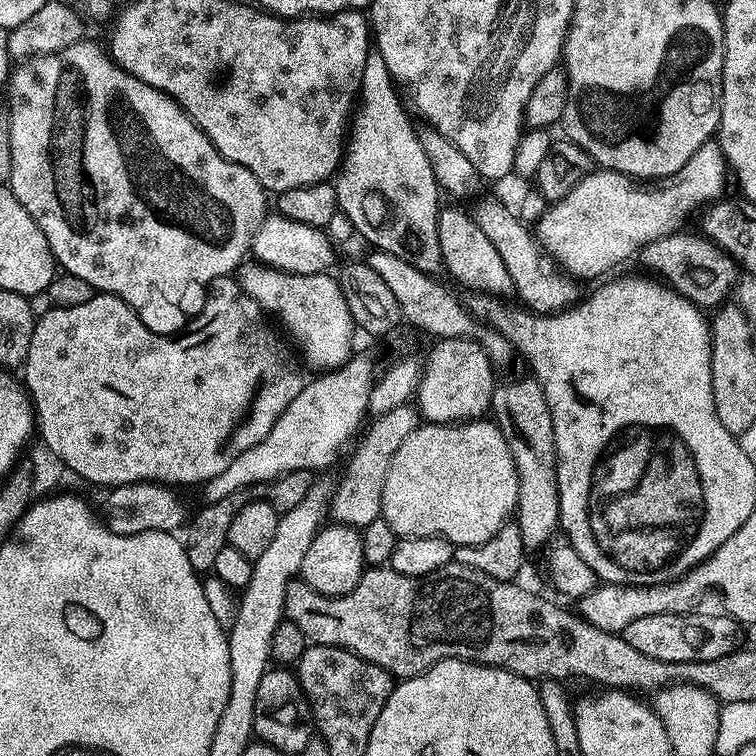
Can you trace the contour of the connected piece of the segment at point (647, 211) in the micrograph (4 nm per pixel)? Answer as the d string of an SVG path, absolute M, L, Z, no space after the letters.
M716 142L703 144L694 154L694 158L690 158L690 162L682 166L682 170L678 170L675 176L659 186L641 186L634 182L633 177L624 176L620 172L593 170L586 178L582 178L582 182L578 182L578 186L574 186L574 190L570 190L570 194L545 207L539 220L535 221L534 236L547 259L563 269L569 277L580 282L592 280L595 276L603 277L608 274L603 272L618 267L623 260L628 260L631 256L633 259L640 249L650 242L681 231L687 225L684 223L687 222L688 215L695 208L703 209L725 195L724 187L727 186L728 180L730 184L728 162Z

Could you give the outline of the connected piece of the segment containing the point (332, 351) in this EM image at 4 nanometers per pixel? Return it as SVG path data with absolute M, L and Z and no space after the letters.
M248 262L239 269L238 279L242 290L258 302L265 313L277 312L280 320L284 323L284 328L296 339L296 344L300 347L299 355L309 360L316 370L335 370L343 368L349 360L353 359L352 335L357 335L358 329L352 321L350 306L346 306L346 298L340 289L340 281L335 275L319 272L318 274L294 274L293 272L283 272L278 268L271 268L269 264L259 262Z

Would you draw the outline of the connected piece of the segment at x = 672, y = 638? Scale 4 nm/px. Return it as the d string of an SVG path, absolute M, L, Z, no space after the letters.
M650 614L650 618L637 618L630 622L623 632L623 638L642 654L658 658L662 662L685 664L722 658L737 651L741 625L730 616L711 616L710 614Z

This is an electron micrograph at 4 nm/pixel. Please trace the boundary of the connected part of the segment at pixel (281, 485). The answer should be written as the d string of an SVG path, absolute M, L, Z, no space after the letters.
M294 470L285 476L279 476L276 480L271 480L269 484L246 486L234 494L226 494L226 498L222 498L218 502L205 503L204 509L193 520L191 517L186 524L188 536L186 535L184 549L186 550L186 558L190 558L190 566L194 566L194 570L201 574L211 573L218 550L222 550L224 545L228 543L230 522L234 522L234 514L238 514L238 510L242 510L242 506L255 500L265 500L268 504L273 504L277 512L281 514L289 512L294 510L294 506L298 506L298 502L302 502L302 498L306 498L306 494L313 492L312 478L314 478L312 472Z

